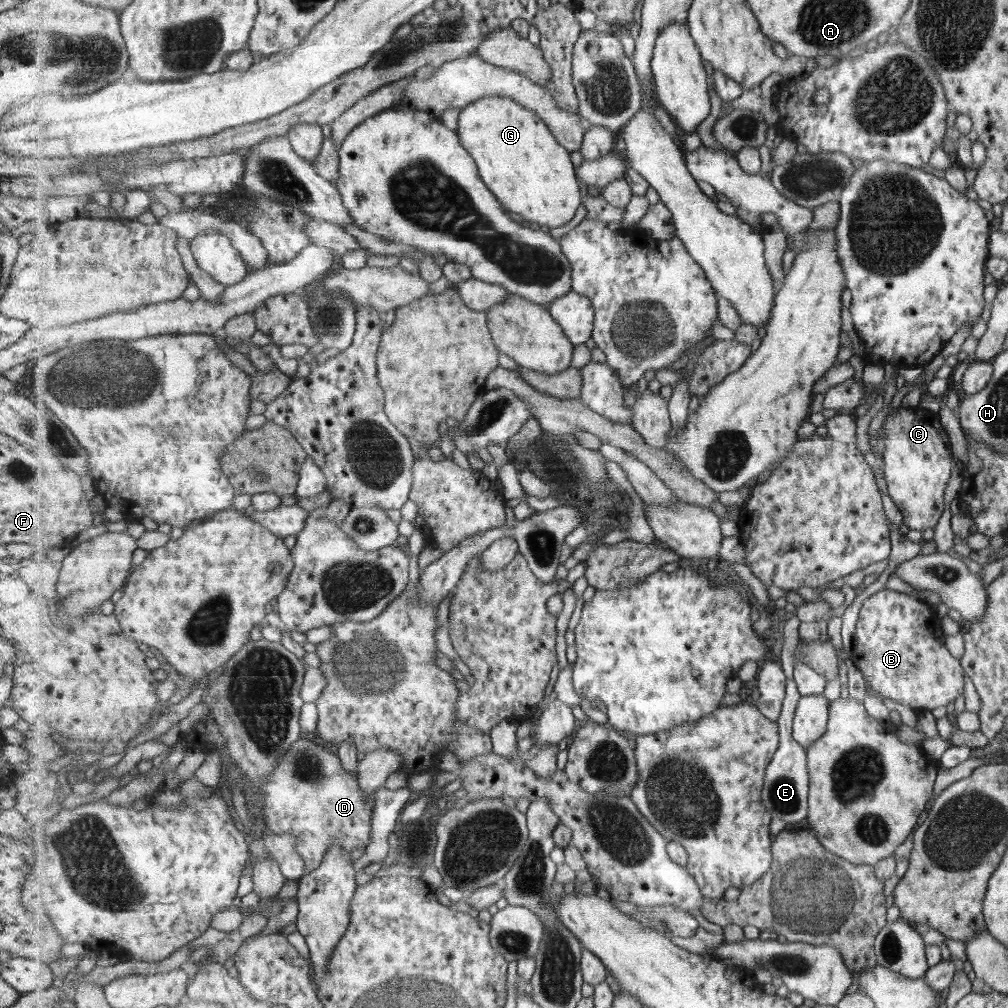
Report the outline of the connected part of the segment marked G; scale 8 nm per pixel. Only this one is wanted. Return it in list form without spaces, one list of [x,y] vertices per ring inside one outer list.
[[[489,96],[460,110],[459,138],[475,158],[479,174],[504,204],[535,227],[559,228],[571,222],[584,202],[571,154],[551,134],[539,114],[509,97]]]

